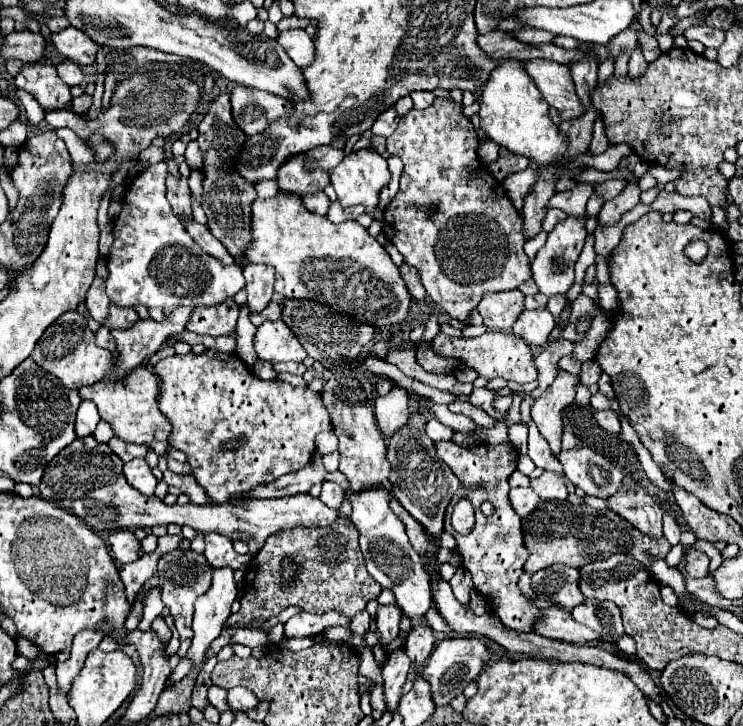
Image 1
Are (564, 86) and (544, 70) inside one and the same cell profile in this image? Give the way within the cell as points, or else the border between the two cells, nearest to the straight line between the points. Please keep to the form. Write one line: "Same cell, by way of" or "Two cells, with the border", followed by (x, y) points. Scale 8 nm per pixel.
Same cell, by way of (556, 78)

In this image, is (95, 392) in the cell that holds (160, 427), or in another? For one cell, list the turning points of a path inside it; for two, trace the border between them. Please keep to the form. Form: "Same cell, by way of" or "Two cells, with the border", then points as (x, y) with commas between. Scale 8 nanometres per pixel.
Same cell, by way of (127, 414)

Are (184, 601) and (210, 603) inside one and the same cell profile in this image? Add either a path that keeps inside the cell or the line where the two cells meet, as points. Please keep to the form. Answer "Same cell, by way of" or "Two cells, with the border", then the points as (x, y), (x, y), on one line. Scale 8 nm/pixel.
Two cells, with the border (186, 656), (193, 639), (191, 622), (195, 611), (195, 602), (203, 594), (206, 594), (206, 591), (210, 588), (213, 568)

